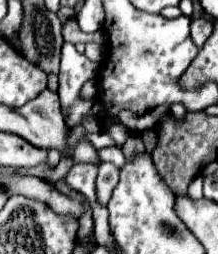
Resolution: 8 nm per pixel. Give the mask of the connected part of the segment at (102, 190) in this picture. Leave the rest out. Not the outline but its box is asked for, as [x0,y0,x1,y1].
[97,163,119,205]

